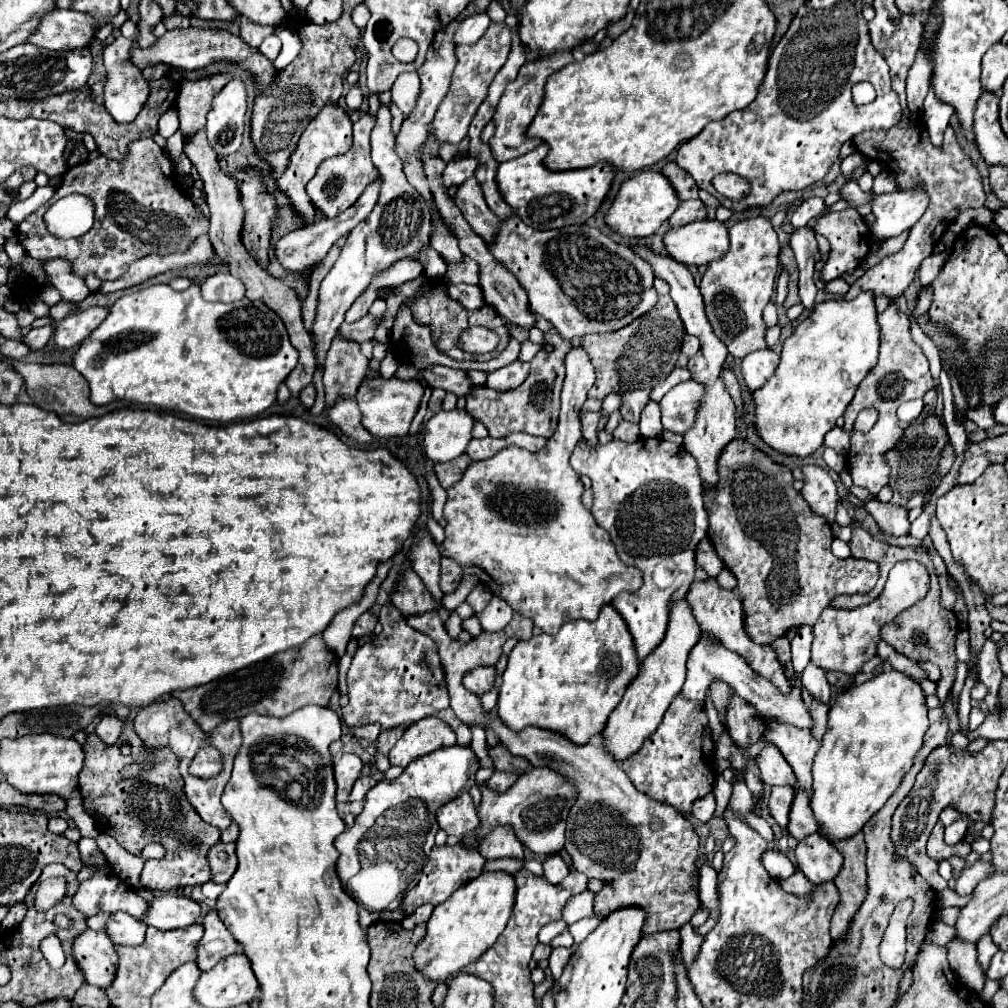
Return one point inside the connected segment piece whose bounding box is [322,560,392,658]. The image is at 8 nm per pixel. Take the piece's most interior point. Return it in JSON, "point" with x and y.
{"point":[337,635]}

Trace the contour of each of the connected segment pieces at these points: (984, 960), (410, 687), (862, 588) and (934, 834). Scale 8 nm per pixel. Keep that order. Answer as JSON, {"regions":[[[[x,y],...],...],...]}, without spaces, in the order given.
{"regions":[[[[990,934],[982,936],[982,938],[980,938],[980,940],[978,940],[976,943],[976,946],[978,952],[978,964],[980,964],[980,968],[986,972],[986,968],[990,966],[990,960],[992,960],[992,956],[998,952],[998,946],[992,942]]],[[[386,604],[378,618],[382,622],[382,632],[374,642],[356,650],[348,670],[350,702],[341,708],[342,720],[348,728],[366,724],[380,724],[382,730],[410,726],[450,706],[438,644],[430,636],[410,628],[406,618],[392,604]]],[[[732,440],[732,444],[722,450],[718,474],[718,496],[714,492],[714,496],[706,498],[706,510],[710,516],[708,538],[726,568],[738,580],[738,590],[746,610],[746,632],[756,644],[770,644],[788,630],[804,624],[814,626],[822,610],[838,594],[868,594],[874,588],[878,580],[878,564],[856,558],[838,560],[832,554],[830,544],[834,540],[834,532],[826,518],[814,514],[804,496],[794,490],[788,466],[774,462],[748,440]]],[[[936,822],[936,826],[932,828],[926,850],[928,850],[928,854],[930,854],[934,860],[942,860],[942,858],[950,858],[950,856],[960,856],[960,854],[958,854],[960,846],[948,846],[948,844],[944,842],[944,824],[942,824],[942,822]]]]}

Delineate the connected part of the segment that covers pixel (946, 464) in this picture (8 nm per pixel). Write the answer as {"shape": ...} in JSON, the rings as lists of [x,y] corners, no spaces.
{"shape":[[[946,448],[946,450],[942,452],[940,464],[938,464],[938,476],[944,476],[944,474],[950,470],[952,462],[954,462],[954,450],[952,450],[952,448]]]}

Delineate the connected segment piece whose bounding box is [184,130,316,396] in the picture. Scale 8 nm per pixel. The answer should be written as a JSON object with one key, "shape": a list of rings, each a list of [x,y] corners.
{"shape":[[[204,130],[184,142],[184,154],[190,158],[190,162],[198,170],[200,178],[204,180],[206,202],[208,202],[208,208],[210,208],[210,230],[208,230],[208,234],[210,234],[210,242],[212,242],[216,254],[222,258],[222,262],[228,264],[230,274],[236,276],[236,278],[240,278],[244,282],[244,286],[246,286],[246,298],[248,300],[260,300],[260,302],[264,302],[270,310],[274,310],[282,318],[282,322],[286,324],[286,330],[290,334],[292,346],[300,352],[300,360],[298,360],[296,368],[286,378],[286,386],[290,388],[292,396],[298,396],[298,392],[312,382],[312,374],[314,374],[314,368],[316,368],[314,342],[312,342],[310,334],[302,326],[300,302],[298,302],[298,298],[296,298],[296,294],[294,294],[292,288],[288,288],[284,282],[280,282],[278,278],[274,278],[272,274],[268,274],[266,270],[262,270],[256,264],[256,260],[250,258],[250,254],[246,252],[244,244],[242,244],[242,200],[238,200],[238,184],[234,184],[234,178],[230,178],[228,174],[224,174],[220,170],[218,158],[216,158],[214,150],[210,148]]]}

